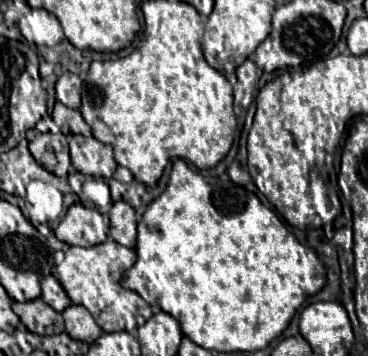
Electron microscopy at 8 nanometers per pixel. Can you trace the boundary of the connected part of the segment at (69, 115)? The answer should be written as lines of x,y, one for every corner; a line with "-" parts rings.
56,102
51,117
64,135
68,133
82,134
82,136
92,136
90,126
84,122
80,110
70,110
70,108

